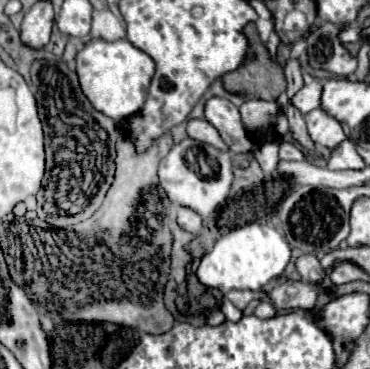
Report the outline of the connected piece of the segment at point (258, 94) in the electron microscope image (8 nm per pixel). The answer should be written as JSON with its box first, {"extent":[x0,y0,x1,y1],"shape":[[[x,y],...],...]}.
{"extent":[222,23,286,101],"shape":[[[248,23],[248,27],[244,27],[244,33],[248,35],[250,51],[242,67],[222,77],[224,87],[226,91],[244,95],[248,99],[276,101],[278,95],[286,91],[286,77],[282,73],[282,67],[272,61],[254,23]]]}

